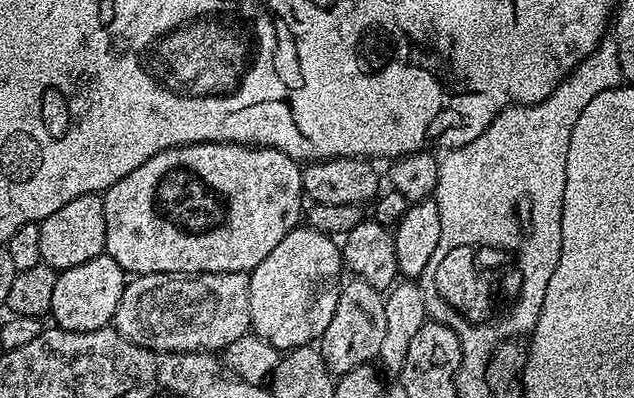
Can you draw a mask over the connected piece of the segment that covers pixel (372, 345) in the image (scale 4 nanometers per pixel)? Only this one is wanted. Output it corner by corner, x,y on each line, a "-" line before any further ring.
350,278
343,283
336,302
336,314
332,314
332,322
328,322
328,330
324,330
320,341
322,357
332,374
351,372
356,366
377,361
384,339
385,305
383,293
368,286
368,282

